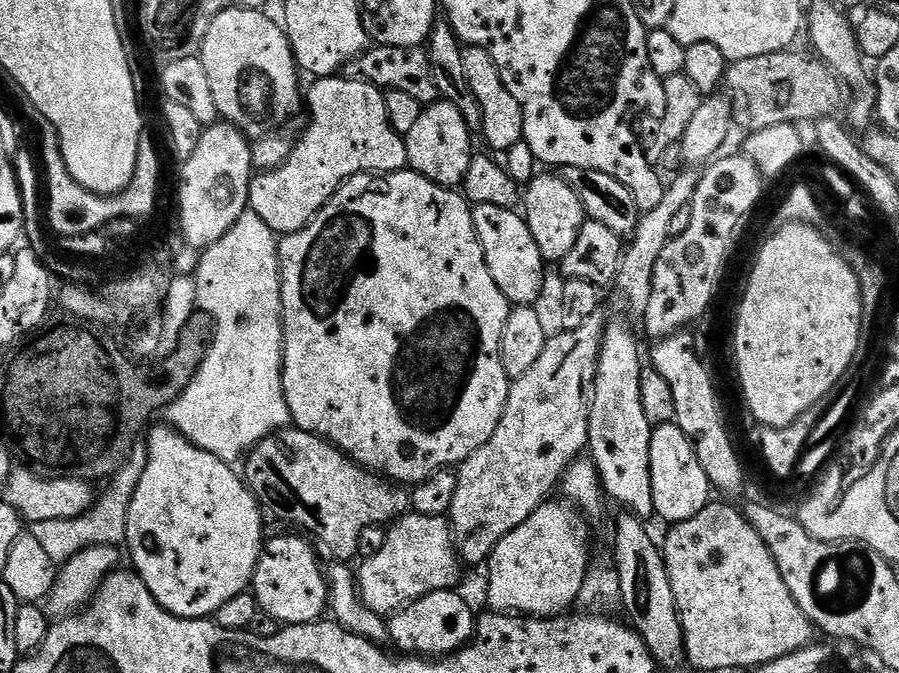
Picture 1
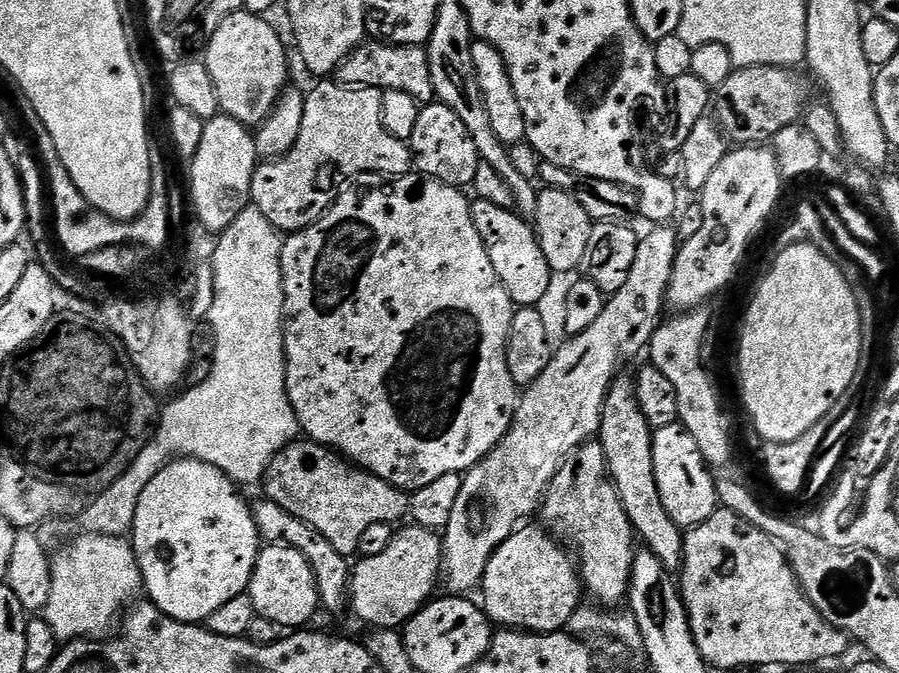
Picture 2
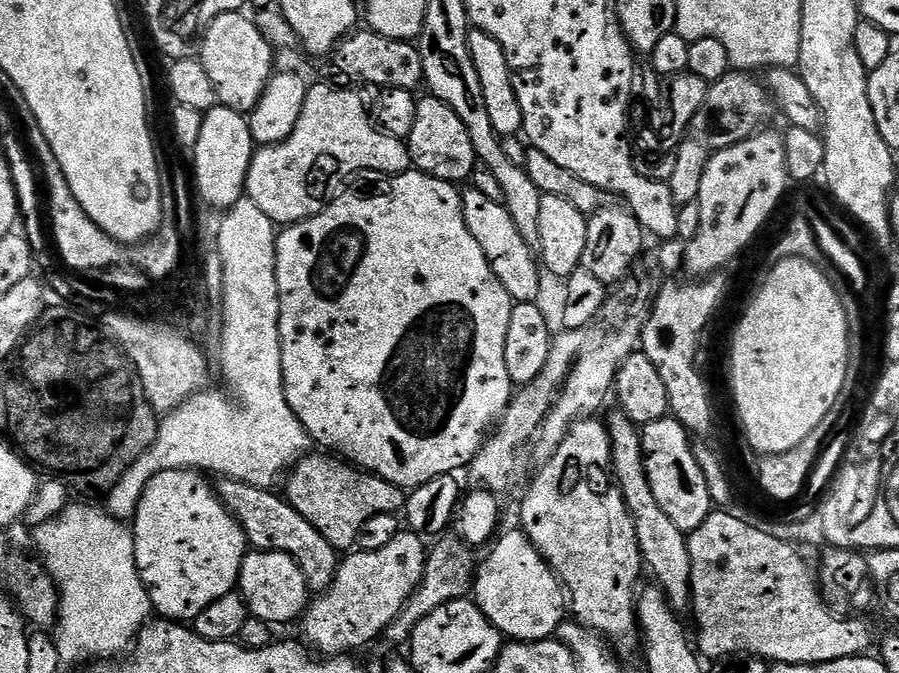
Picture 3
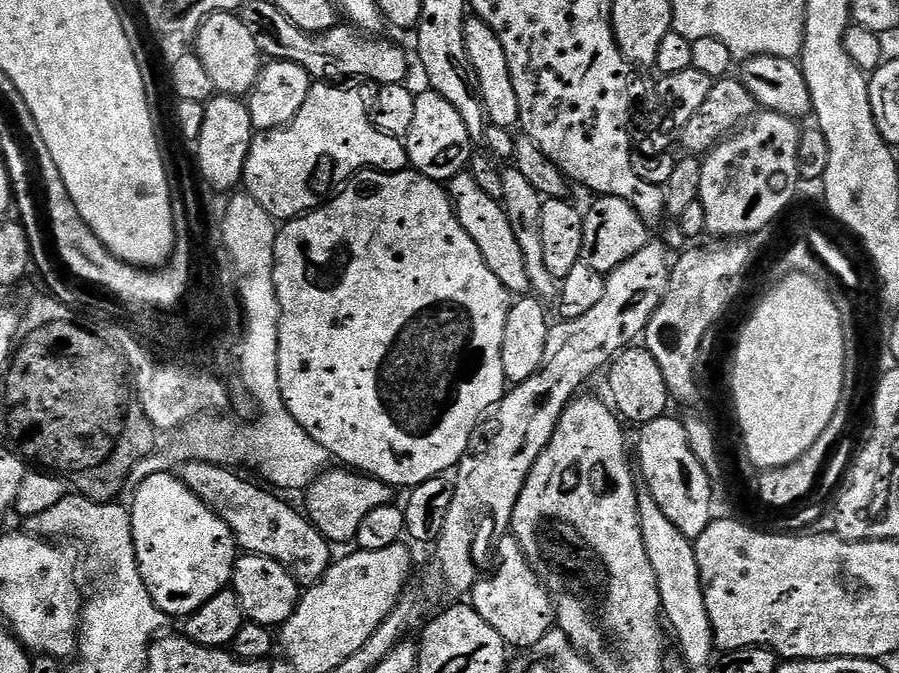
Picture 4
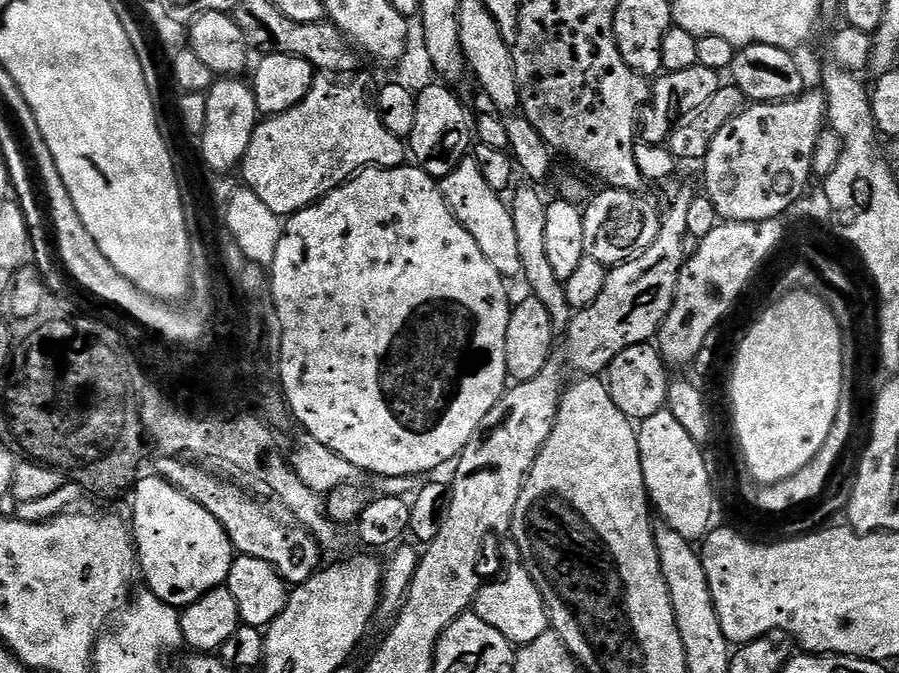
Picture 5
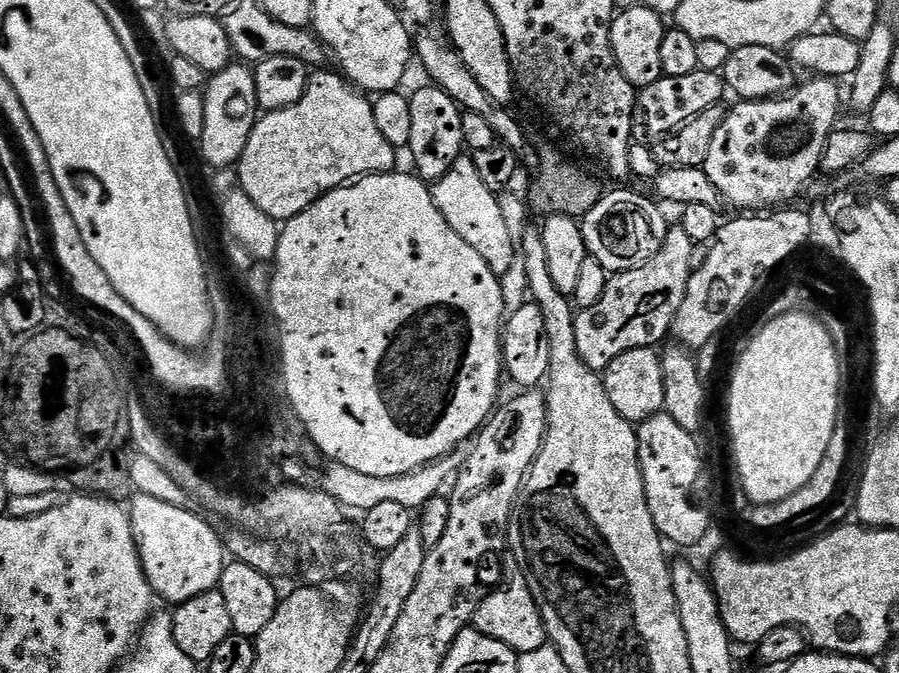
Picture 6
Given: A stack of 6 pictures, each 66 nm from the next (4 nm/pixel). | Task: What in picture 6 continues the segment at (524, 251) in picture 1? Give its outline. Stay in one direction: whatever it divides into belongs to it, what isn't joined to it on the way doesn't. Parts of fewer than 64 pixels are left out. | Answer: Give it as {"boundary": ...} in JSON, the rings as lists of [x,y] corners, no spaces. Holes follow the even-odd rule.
{"boundary":[[[460,155],[454,166],[450,166],[450,170],[442,174],[442,178],[434,181],[431,189],[434,206],[438,206],[442,218],[446,218],[454,234],[458,234],[458,238],[462,238],[466,246],[470,246],[482,257],[482,262],[490,266],[495,276],[504,276],[506,270],[510,270],[510,266],[518,259],[518,240],[510,234],[510,226],[506,226],[499,195],[492,192],[486,182],[482,182],[471,155]]]}

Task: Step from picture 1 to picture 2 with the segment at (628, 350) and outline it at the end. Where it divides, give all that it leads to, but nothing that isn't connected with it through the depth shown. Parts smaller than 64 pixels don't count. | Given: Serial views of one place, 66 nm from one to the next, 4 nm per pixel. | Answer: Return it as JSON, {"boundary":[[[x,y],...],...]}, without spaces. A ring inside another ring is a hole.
{"boundary":[[[616,378],[608,388],[604,399],[604,409],[600,415],[600,430],[598,442],[604,451],[608,476],[612,479],[612,485],[618,490],[618,498],[626,510],[626,518],[632,524],[632,531],[637,537],[644,539],[643,547],[662,562],[665,573],[679,573],[682,567],[682,549],[684,537],[682,529],[666,514],[666,506],[662,506],[662,494],[658,494],[658,482],[654,478],[654,454],[652,453],[652,434],[654,429],[646,422],[646,418],[640,412],[636,401],[636,386],[631,379],[622,380]]]}

